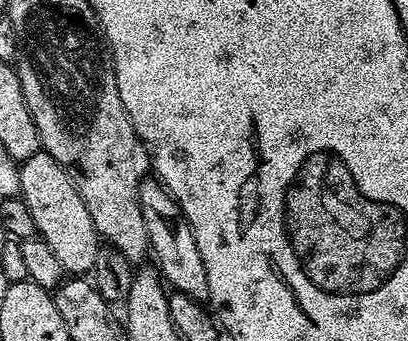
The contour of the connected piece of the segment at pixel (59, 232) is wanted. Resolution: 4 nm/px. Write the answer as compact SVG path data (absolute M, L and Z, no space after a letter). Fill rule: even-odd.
M40 150L33 154L33 158L22 161L19 173L19 196L25 206L29 206L29 214L33 214L38 239L44 240L49 250L53 250L64 273L90 273L95 266L97 250L101 247L101 237L93 226L93 218L89 218L89 210L85 210L85 202L67 171L49 153Z

